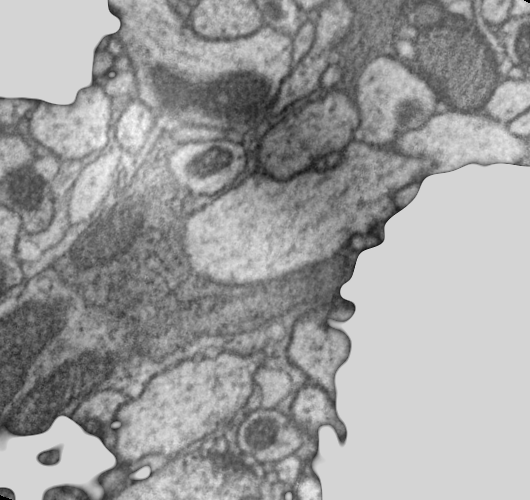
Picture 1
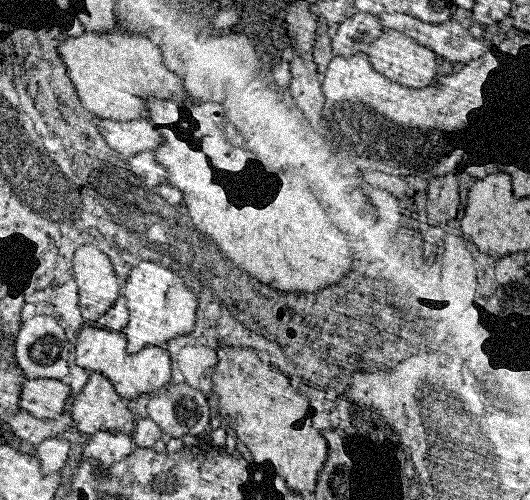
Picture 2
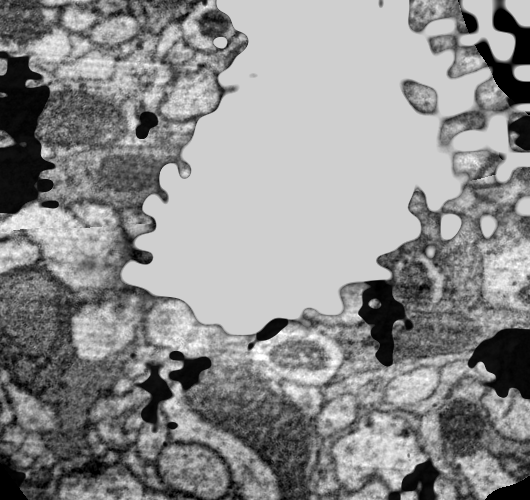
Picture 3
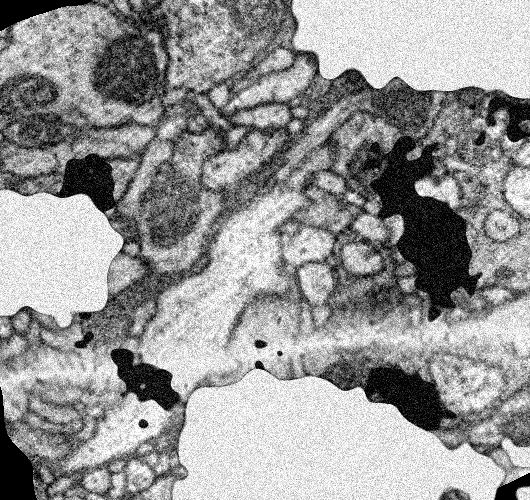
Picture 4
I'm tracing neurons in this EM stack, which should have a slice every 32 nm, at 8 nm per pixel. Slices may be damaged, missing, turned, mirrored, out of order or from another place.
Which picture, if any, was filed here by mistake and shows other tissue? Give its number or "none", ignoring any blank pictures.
4

